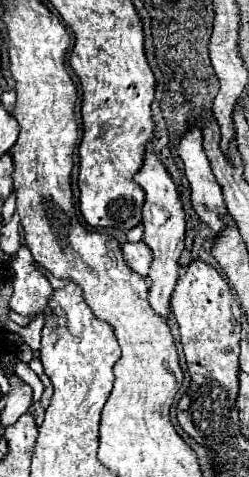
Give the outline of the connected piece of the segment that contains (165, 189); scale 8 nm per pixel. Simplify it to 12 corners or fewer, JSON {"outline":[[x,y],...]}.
{"outline":[[152,146],[134,182],[146,194],[150,306],[168,318],[186,218]]}

